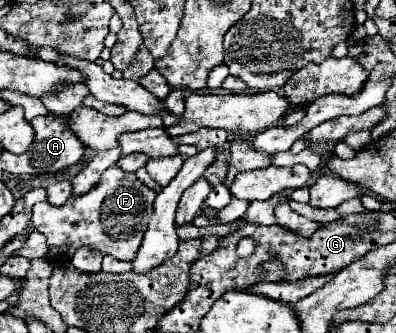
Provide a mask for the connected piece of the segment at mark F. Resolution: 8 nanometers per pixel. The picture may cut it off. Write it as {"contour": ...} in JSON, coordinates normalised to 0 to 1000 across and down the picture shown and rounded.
{"contour":[[[270,505],[245,559],[225,577],[169,601],[159,619],[134,619],[119,601],[83,619],[78,673],[93,685],[124,739],[119,781],[134,799],[164,799],[184,757],[199,745],[250,751],[260,769],[275,763],[295,781],[331,787],[356,739],[366,673],[386,649],[386,601],[391,577],[371,565],[336,517],[311,517],[306,505]]]}

